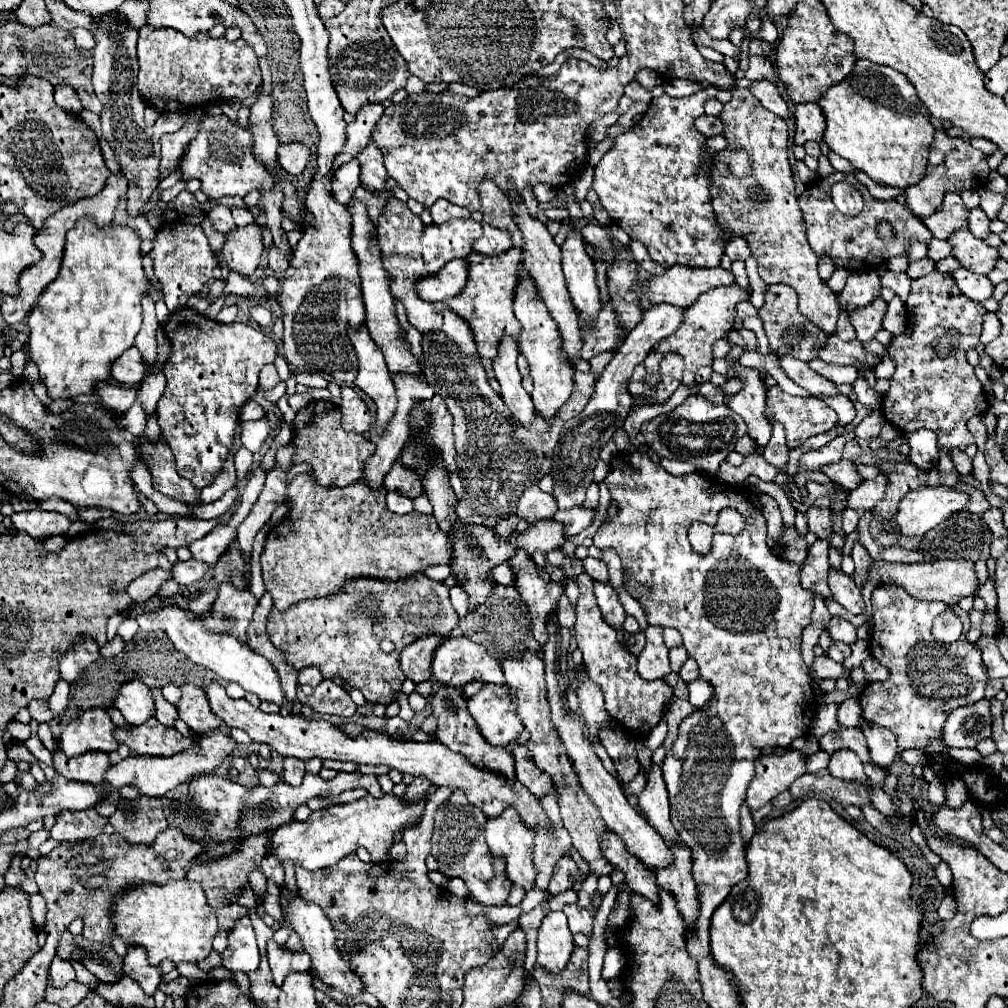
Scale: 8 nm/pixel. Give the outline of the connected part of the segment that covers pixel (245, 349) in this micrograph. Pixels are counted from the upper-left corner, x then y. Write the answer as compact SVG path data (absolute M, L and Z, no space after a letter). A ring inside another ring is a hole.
M189 306L179 308L179 312L173 312L169 320L163 324L163 332L171 344L171 354L163 364L167 388L157 404L157 422L161 426L161 436L167 440L175 456L175 468L179 476L187 478L197 490L201 490L205 476L207 480L211 480L223 470L223 462L227 460L233 446L239 410L247 400L255 396L259 372L265 364L275 360L277 344L261 330L251 328L245 322L221 324L211 318L205 318Z

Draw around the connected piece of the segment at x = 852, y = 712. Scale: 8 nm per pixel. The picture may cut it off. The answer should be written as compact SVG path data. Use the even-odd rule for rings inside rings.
M847 698L845 702L839 704L839 710L837 710L837 720L841 726L849 728L859 728L863 724L861 720L861 704L859 704L859 698Z

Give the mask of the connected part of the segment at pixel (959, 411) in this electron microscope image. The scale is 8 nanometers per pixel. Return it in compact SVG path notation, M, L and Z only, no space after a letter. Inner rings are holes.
M931 272L913 280L907 296L907 312L911 332L893 336L887 346L887 354L895 362L895 374L889 380L889 392L883 396L881 414L903 432L919 428L933 430L939 438L939 448L949 452L953 448L965 450L975 442L965 426L967 420L989 408L987 396L973 374L973 366L965 358L979 342L987 310L979 302L967 300L955 288L951 274Z

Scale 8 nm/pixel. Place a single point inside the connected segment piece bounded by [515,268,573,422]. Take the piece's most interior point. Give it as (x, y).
(540, 343)

